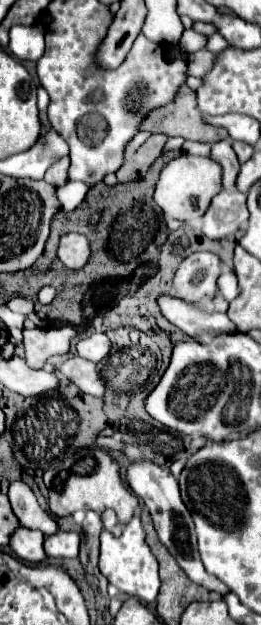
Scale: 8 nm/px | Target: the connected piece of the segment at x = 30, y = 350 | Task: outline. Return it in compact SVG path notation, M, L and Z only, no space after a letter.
M69 324L58 328L25 328L25 332L23 332L23 352L25 352L23 358L29 366L43 368L47 362L45 348L53 348L53 356L67 354L71 340L75 336L77 336L77 330Z

